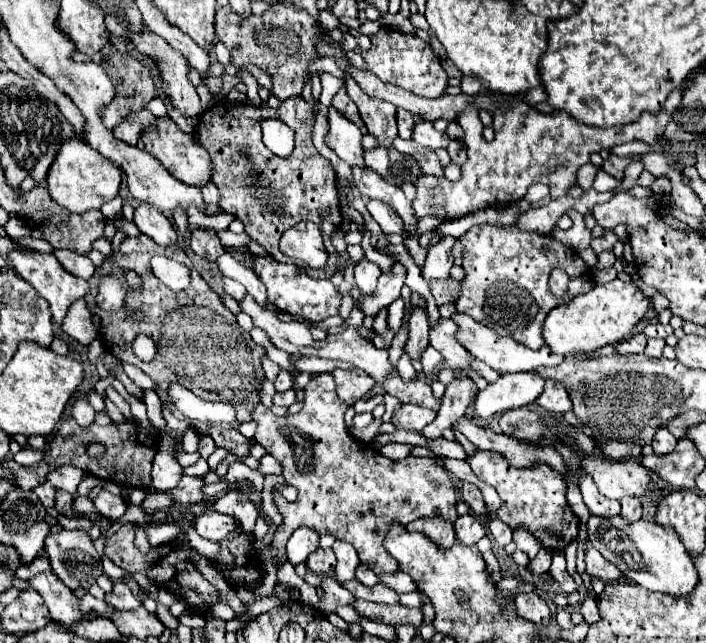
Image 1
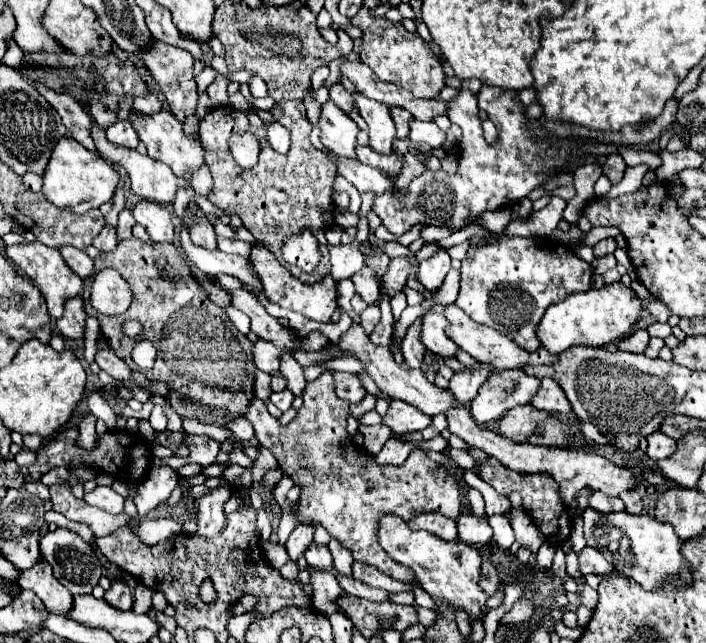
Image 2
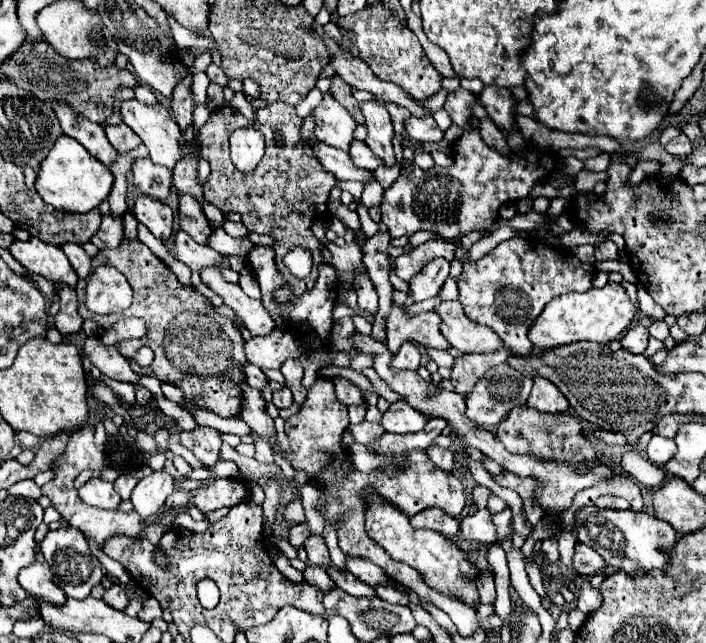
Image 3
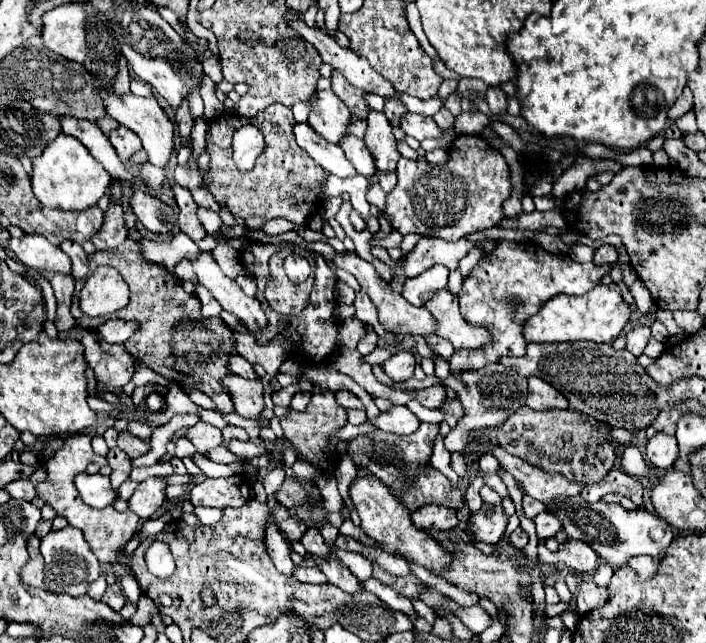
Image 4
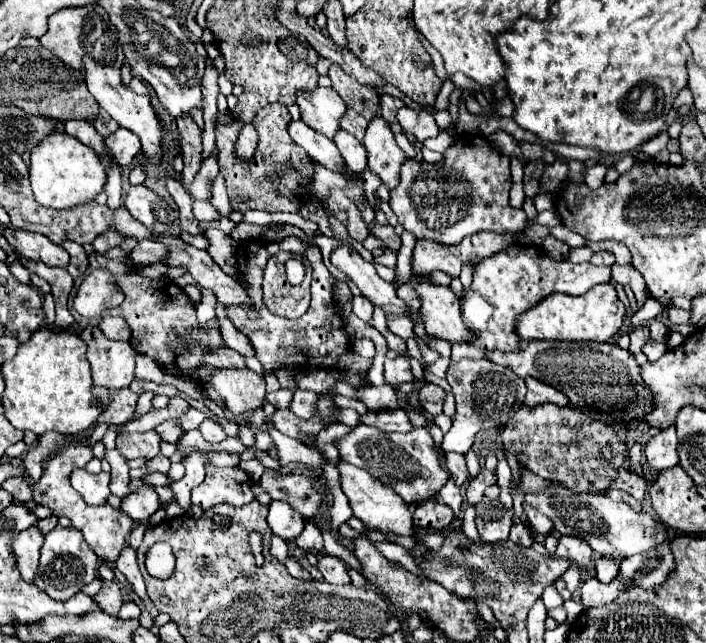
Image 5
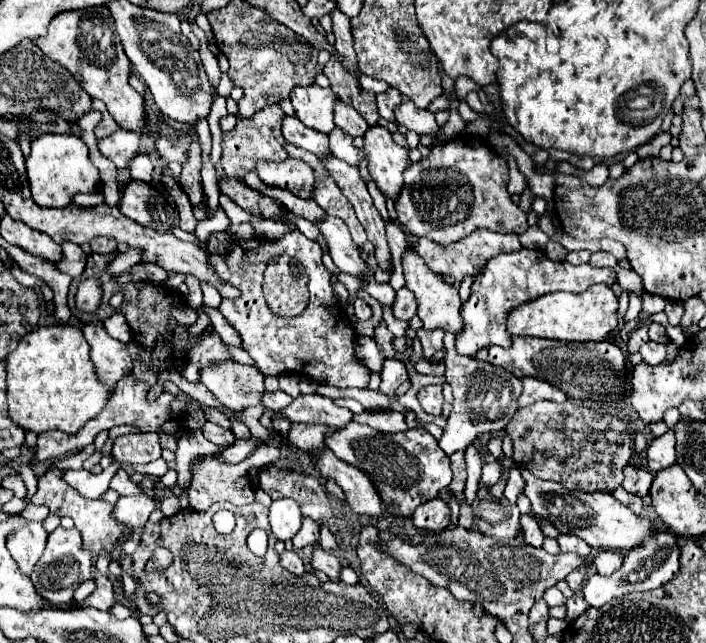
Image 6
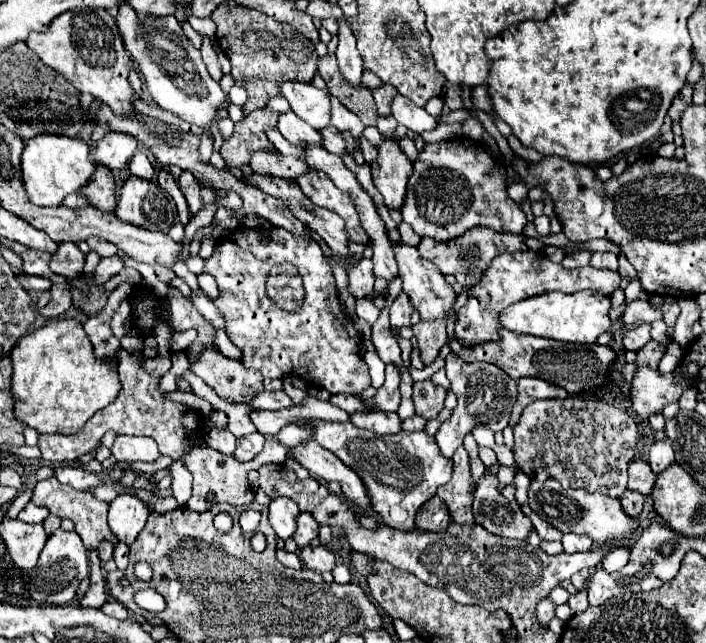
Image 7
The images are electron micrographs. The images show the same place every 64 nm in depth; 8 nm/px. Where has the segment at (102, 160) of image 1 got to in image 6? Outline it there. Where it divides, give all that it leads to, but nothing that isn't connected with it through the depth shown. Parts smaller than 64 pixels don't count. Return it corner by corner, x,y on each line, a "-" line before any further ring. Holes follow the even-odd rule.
42,134
32,142
32,152
26,160
28,184
32,198
44,208
66,208
76,194
94,194
100,188
100,172
92,164
88,146
72,134

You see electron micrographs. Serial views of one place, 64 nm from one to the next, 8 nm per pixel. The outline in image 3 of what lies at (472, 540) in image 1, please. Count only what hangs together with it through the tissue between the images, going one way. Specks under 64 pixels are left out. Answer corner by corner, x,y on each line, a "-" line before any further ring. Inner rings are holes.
484,508
474,516
466,516
460,520
460,532
466,540
474,540
480,544
496,542
496,528
492,524
492,514

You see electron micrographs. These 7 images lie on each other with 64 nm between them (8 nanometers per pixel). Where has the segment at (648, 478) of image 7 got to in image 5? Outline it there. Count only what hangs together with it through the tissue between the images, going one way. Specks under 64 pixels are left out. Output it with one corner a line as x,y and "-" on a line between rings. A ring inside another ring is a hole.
620,470
618,472
618,478
612,482
612,486
608,486
606,490
624,490
628,492
630,496
634,496
636,500
642,500
644,498
644,490
646,490
646,482
642,476
634,474
634,472
628,472
628,470

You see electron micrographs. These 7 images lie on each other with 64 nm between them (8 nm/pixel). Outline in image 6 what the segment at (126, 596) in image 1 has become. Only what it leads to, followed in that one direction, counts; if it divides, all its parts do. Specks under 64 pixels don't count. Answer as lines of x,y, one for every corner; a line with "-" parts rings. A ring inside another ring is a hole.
94,574
94,582
96,582
96,590
84,600
84,604
108,612
116,604
114,582
108,576
102,576
102,574

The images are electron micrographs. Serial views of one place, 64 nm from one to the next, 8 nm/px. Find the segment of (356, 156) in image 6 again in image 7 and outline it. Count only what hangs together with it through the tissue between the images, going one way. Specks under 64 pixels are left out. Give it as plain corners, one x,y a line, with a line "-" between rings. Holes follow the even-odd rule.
328,126
328,128
320,130
320,134
322,134
322,138
324,138
324,140
322,140
322,146
324,146
328,152
332,152
332,154
336,154
336,156
350,154
348,148
346,148
346,140
344,140
344,136
342,136
342,132
340,132
338,128

